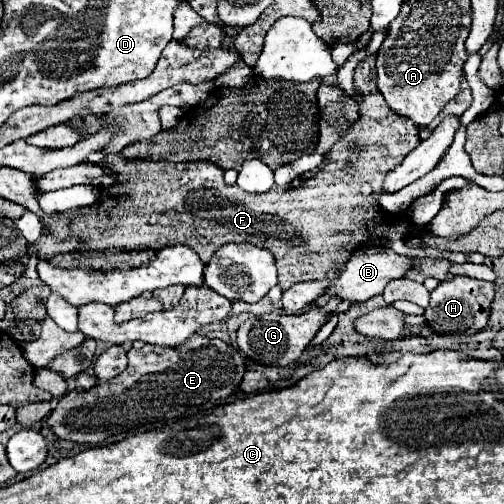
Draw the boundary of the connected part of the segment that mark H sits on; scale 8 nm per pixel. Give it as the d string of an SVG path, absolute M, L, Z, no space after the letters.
M452 277L452 281L450 279L442 281L430 293L430 305L424 311L424 319L430 325L432 333L436 333L436 335L444 335L444 333L474 335L486 327L492 299L494 299L492 283L470 279L470 277Z

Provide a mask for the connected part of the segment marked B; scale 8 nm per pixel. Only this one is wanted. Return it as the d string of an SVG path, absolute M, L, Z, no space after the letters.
M378 249L378 251L356 251L346 269L340 275L340 281L334 285L334 289L328 291L328 295L338 295L350 303L362 303L368 301L374 295L382 295L384 287L392 281L392 279L400 279L404 277L410 269L414 269L414 259L412 257L404 257L404 255L396 255L392 249Z

